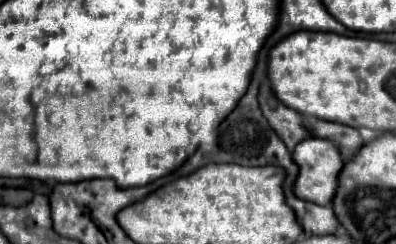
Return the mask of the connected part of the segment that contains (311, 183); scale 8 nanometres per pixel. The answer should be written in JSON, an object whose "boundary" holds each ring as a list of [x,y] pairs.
{"boundary":[[[310,137],[296,145],[292,157],[300,167],[296,195],[316,205],[328,205],[338,191],[340,169],[344,169],[342,155],[334,149],[334,143]]]}

